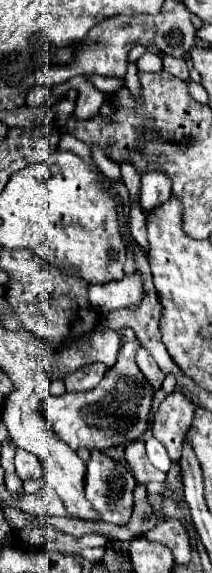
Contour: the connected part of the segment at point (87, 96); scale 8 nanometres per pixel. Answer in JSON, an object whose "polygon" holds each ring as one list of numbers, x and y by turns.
{"polygon":[[84,76,78,78,70,78,63,84,50,88,51,92,58,98,62,99,70,89,78,90,78,100,76,100,76,110,74,110,74,118,78,120,86,120,98,114,100,106,104,104,104,94,94,88,92,82,88,82]]}

